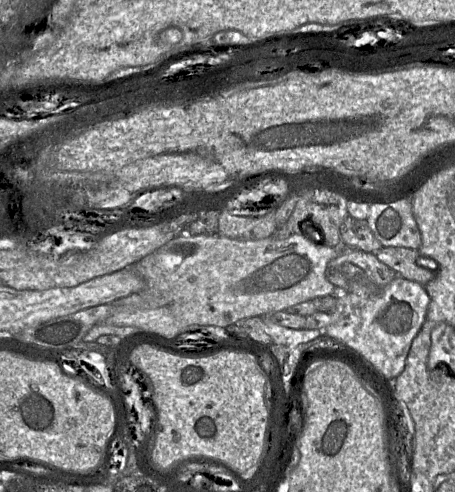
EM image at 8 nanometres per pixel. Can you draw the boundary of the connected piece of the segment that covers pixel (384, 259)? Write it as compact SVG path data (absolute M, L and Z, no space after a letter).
M382 247L376 256L385 265L396 271L398 277L426 285L435 278L436 270L417 264L419 251L405 247Z

